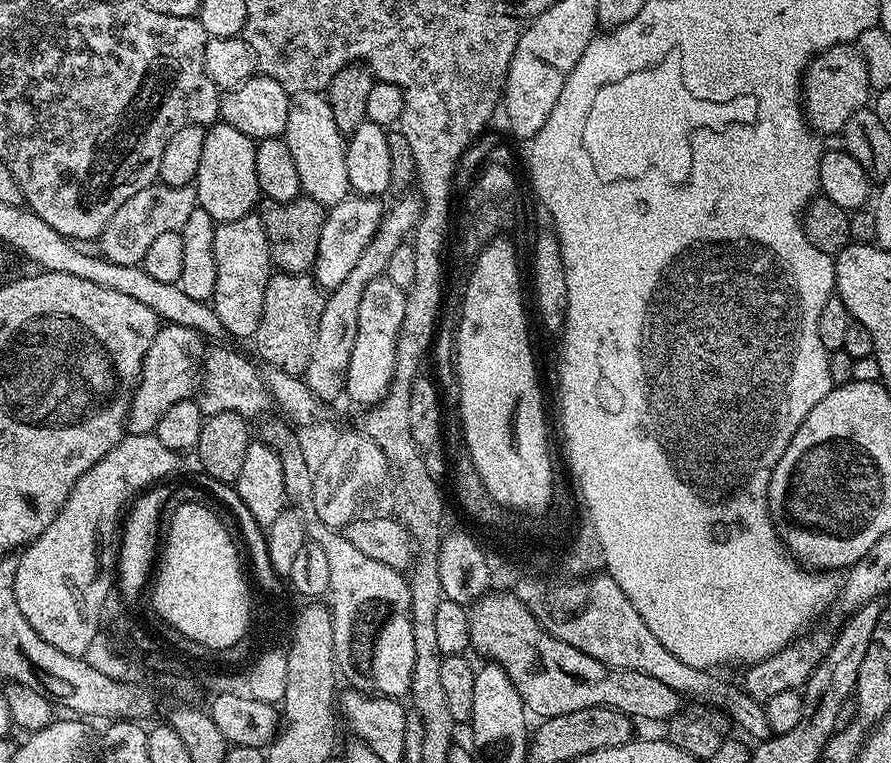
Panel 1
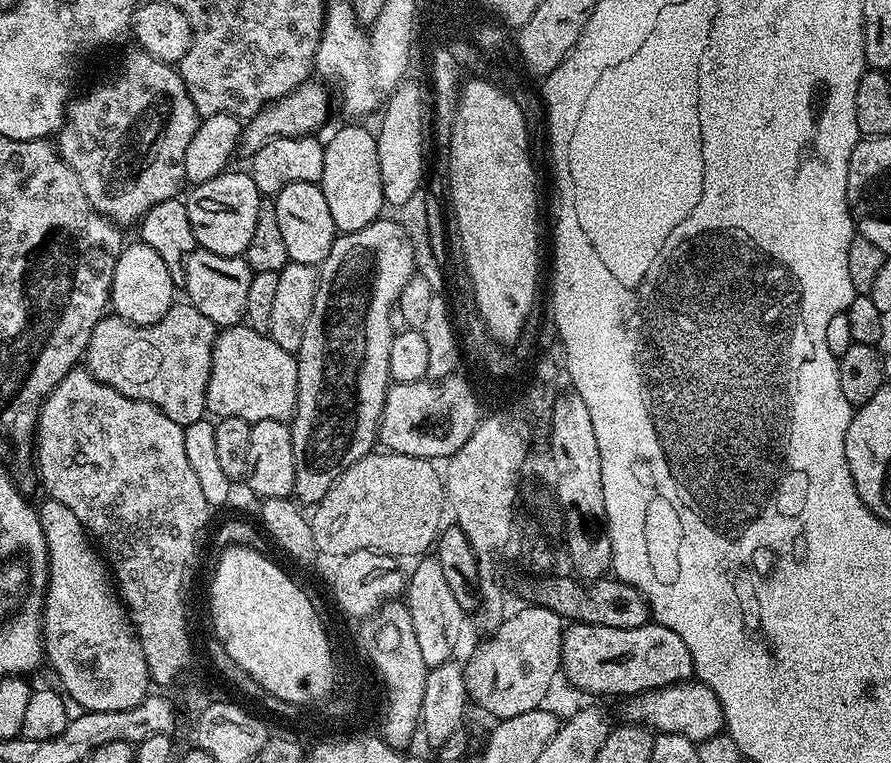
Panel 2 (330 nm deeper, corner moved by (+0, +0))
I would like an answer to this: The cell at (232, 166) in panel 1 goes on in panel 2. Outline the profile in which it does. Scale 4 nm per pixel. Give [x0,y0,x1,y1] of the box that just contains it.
[186,170,262,256]

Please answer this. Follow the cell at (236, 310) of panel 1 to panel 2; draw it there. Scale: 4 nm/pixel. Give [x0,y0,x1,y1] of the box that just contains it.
[182,247,252,330]

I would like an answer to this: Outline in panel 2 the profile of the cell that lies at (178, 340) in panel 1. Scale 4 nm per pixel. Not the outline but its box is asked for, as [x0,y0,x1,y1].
[206,324,298,425]

